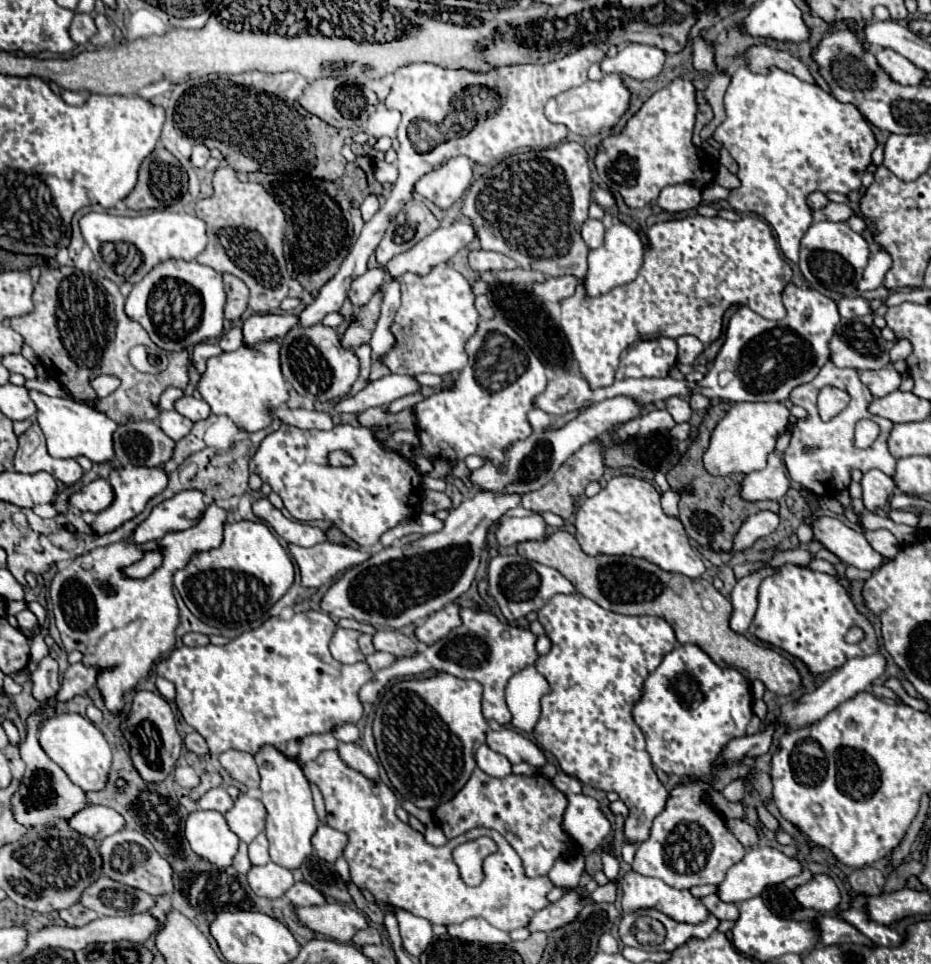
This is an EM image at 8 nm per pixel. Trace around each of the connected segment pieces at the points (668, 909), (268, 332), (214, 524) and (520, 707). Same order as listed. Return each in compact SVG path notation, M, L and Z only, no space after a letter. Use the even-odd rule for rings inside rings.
M629 871L623 881L621 881L621 891L623 891L623 899L621 899L621 907L623 913L633 913L635 909L657 909L661 913L665 913L667 917L681 921L681 923L703 923L709 917L707 907L701 903L699 897L693 897L691 891L683 889L673 889L669 885L665 885L661 879L653 879L653 877L643 877L635 871Z
M283 313L283 315L251 315L243 323L243 345L253 349L261 341L271 341L271 339L283 339L285 333L299 323L299 315L295 313Z
M209 505L197 525L185 531L169 531L157 541L135 545L119 541L79 555L69 567L59 571L51 581L51 601L61 641L67 651L81 651L85 665L113 667L103 671L97 687L103 693L105 705L117 713L123 707L123 693L133 689L151 665L175 647L175 629L181 621L179 607L173 595L173 573L183 569L195 553L209 551L221 545L223 527L231 511ZM159 549L163 563L145 579L131 579L123 573L125 567L143 559L147 551Z
M525 667L521 673L509 679L505 697L507 697L507 707L513 715L511 723L519 731L533 731L533 725L541 715L539 701L545 693L549 693L549 683L533 667Z

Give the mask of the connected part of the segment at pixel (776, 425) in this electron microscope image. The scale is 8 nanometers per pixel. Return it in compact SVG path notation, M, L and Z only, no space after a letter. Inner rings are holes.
M735 403L727 415L717 423L709 449L703 455L705 469L711 475L751 473L763 469L767 455L775 451L775 441L787 431L789 409L783 403Z

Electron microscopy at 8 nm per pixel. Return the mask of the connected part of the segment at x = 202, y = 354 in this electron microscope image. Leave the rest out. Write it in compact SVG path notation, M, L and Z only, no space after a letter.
M199 343L195 349L193 349L193 365L199 373L205 373L205 363L209 357L215 357L215 355L221 355L223 349L219 347L219 343Z

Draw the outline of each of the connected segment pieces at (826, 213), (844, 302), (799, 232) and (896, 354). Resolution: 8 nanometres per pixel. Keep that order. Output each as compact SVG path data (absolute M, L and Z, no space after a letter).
M829 203L825 209L813 211L813 221L847 221L853 215L855 215L855 211L849 205Z
M843 297L839 303L839 315L841 317L855 317L855 315L865 315L865 313L871 313L869 305L865 299L861 297Z
M739 65L739 69L731 75L731 83L725 91L725 111L727 119L717 127L713 139L719 141L737 161L737 177L741 181L741 187L733 189L727 201L737 213L761 215L773 227L783 255L791 263L797 263L801 239L811 227L807 197L813 191L851 193L861 187L861 177L871 163L873 149L877 147L871 125L855 105L837 101L819 85L805 83L779 69L773 69L769 75L751 73L747 65Z
M901 339L899 343L893 345L891 349L891 359L897 361L897 359L907 359L911 355L911 343L907 339Z

